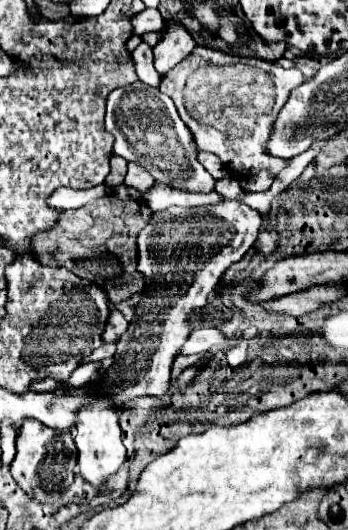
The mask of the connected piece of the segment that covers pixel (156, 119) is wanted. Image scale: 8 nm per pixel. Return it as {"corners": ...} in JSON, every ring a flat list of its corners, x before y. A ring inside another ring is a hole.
{"corners":[[134,82,130,86,118,88,108,96,106,106,106,128,114,134,114,156,130,156,122,150,140,150,148,148,152,150,146,160,134,160,140,162,150,170,150,174,156,178,156,182,164,182,170,186,186,188,190,192,212,192,214,190,214,178,204,170,204,166,196,160,194,150,194,138,188,130,188,126,180,120,174,102,162,94,156,88,146,86,144,82]]}

